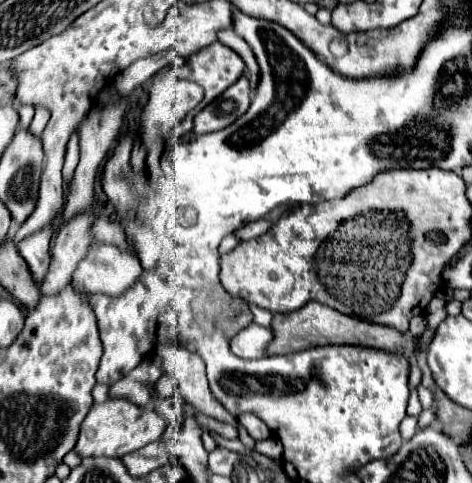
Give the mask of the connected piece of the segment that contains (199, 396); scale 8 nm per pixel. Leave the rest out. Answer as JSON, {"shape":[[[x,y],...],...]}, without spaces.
{"shape":[[[177,342],[168,343],[162,347],[167,347],[166,355],[172,355],[171,358],[164,360],[163,370],[176,380],[176,386],[182,398],[188,400],[188,404],[192,404],[196,412],[202,412],[206,416],[212,416],[216,420],[222,420],[226,424],[237,427],[237,418],[232,416],[220,402],[216,402],[214,396],[210,394],[204,362],[198,356],[192,356]]]}

